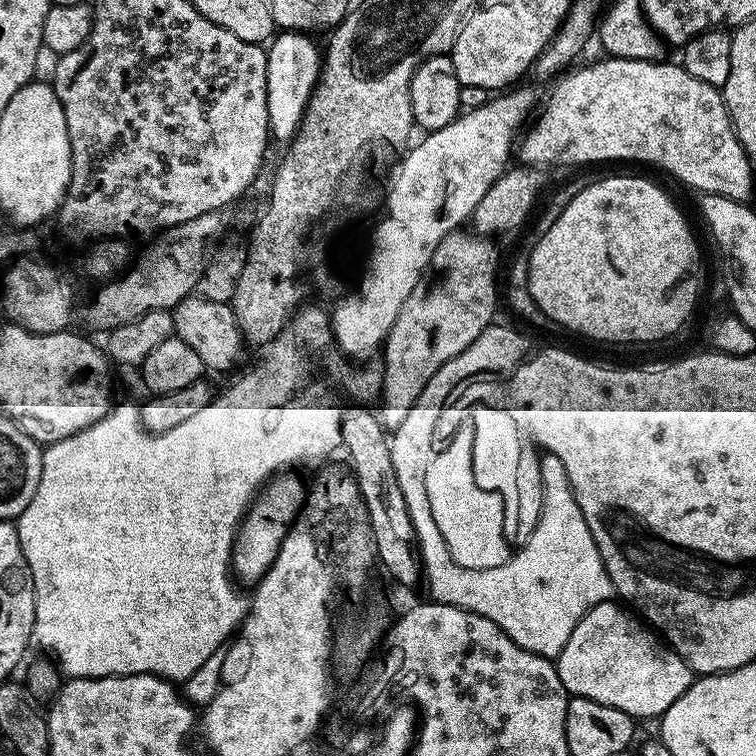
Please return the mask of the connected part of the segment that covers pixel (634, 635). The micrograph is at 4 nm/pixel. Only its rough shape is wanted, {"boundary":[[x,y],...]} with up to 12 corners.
{"boundary":[[616,602],[555,661],[572,696],[663,716],[694,679]]}

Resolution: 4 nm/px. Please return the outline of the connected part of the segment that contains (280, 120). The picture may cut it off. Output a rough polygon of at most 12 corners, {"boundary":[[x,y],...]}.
{"boundary":[[284,30],[267,45],[271,135],[296,135],[316,89],[322,52]]}

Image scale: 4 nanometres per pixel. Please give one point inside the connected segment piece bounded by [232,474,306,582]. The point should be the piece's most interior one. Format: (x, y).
(269, 520)

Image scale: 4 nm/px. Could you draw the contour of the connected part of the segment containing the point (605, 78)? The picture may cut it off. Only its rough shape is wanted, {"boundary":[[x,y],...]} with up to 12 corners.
{"boundary":[[603,59],[551,85],[525,165],[637,160],[749,199],[721,89]]}

